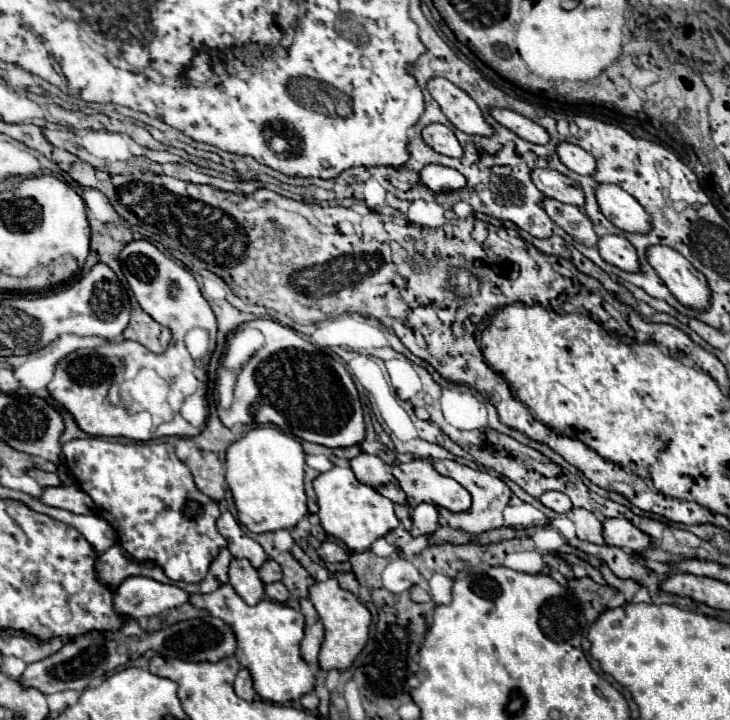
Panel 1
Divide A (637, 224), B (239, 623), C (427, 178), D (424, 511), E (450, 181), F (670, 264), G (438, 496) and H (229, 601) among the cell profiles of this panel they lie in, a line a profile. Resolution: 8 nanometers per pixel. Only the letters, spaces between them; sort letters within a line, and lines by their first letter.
A
B H
C E
D
F
G

